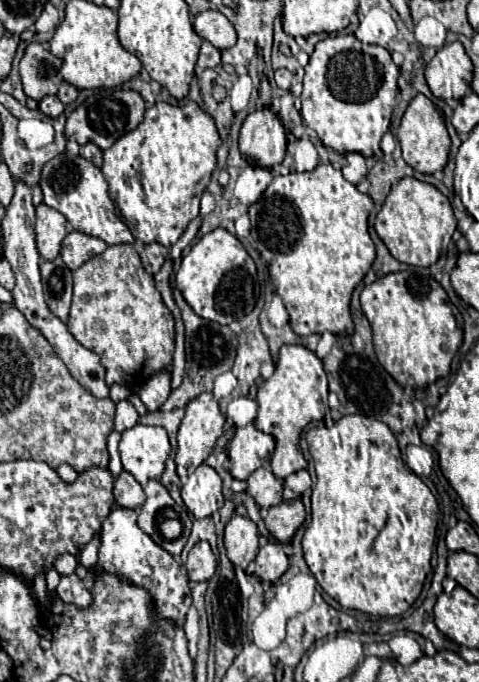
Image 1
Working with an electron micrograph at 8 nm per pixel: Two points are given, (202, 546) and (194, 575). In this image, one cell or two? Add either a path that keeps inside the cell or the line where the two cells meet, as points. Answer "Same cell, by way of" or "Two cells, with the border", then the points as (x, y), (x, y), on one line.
Same cell, by way of (202, 574)

